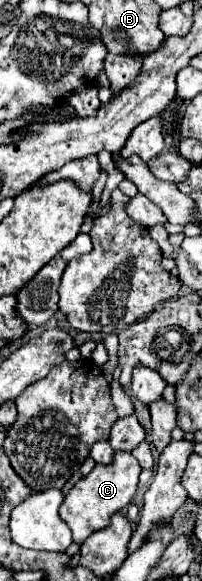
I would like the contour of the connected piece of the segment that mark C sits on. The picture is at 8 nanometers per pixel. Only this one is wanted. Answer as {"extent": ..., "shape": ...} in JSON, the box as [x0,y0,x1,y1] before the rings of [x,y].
{"extent":[58,452,140,544],"shape":[[[116,452],[114,462],[110,466],[96,464],[88,476],[84,476],[74,484],[74,488],[64,496],[64,502],[58,510],[60,518],[72,530],[72,542],[82,544],[92,532],[106,528],[114,512],[120,512],[130,504],[132,496],[136,494],[138,474],[140,474],[140,466],[138,462],[134,462],[130,452]]]}

